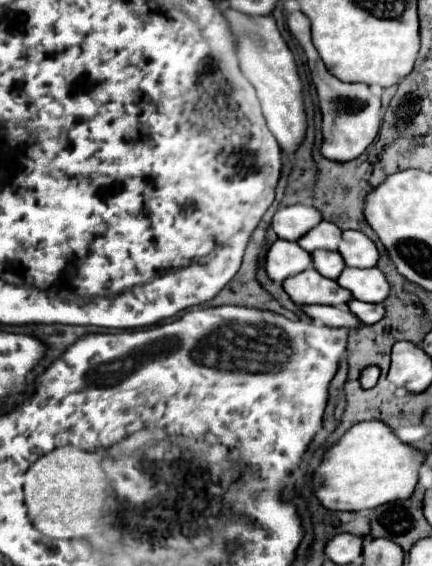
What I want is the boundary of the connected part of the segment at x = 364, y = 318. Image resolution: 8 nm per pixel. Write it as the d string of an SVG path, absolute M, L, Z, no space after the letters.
M350 299L348 307L358 317L358 321L364 325L374 325L384 317L384 305L380 303L364 303L358 299Z

